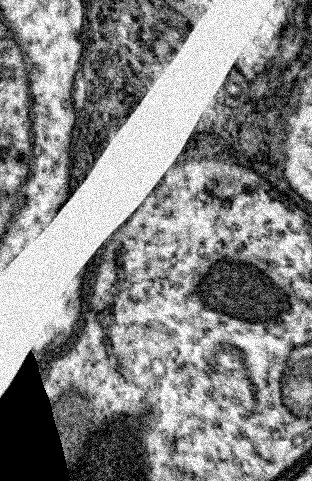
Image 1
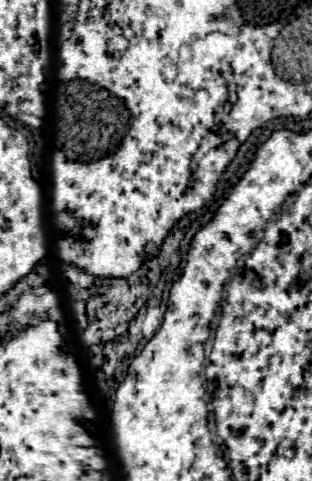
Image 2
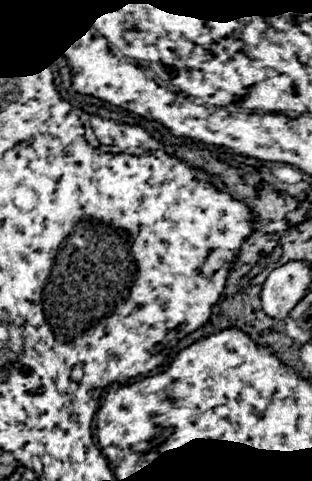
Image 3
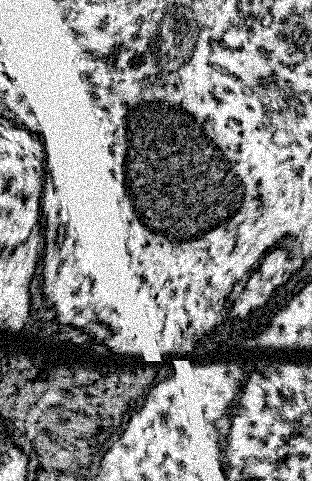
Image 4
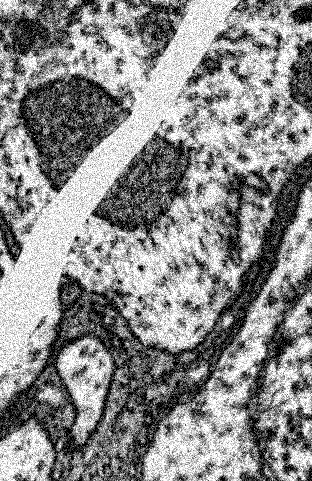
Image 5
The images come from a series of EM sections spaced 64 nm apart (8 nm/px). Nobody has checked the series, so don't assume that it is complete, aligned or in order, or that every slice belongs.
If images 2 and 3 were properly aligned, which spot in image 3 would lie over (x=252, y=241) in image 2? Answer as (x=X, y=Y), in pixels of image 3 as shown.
(x=175, y=96)

